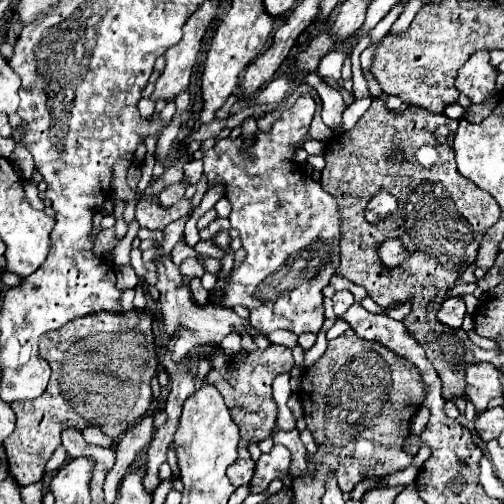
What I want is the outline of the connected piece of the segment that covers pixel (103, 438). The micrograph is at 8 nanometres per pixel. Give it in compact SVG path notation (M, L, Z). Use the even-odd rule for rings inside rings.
M86 428L82 430L82 436L88 444L96 444L96 446L104 446L104 448L110 448L114 444L114 440L106 434L100 432L100 428Z

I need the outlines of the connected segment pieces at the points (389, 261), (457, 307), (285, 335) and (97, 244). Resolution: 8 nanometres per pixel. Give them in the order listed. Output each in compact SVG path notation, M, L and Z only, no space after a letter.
M386 240L380 246L378 254L380 254L382 264L386 268L394 268L394 266L398 266L400 262L404 262L408 258L408 252L402 248L402 242L400 240Z
M450 298L448 304L442 302L440 310L438 310L438 320L440 324L448 326L448 328L460 328L462 326L462 318L466 314L466 306L460 298Z
M274 330L274 332L270 332L268 338L272 344L282 344L288 348L294 348L298 342L298 336L294 332L288 332L288 330Z
M100 230L96 240L94 240L94 252L96 252L96 256L108 254L108 250L114 250L116 244L118 242L114 238L114 230Z

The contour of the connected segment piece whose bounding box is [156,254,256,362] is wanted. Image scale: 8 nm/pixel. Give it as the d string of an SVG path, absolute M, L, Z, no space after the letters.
M162 254L160 258L156 258L156 274L158 274L158 282L156 282L156 290L160 292L160 312L162 312L162 322L164 322L164 330L168 334L168 340L176 338L174 350L172 350L172 360L180 362L188 352L192 352L198 346L204 344L220 344L220 340L224 336L230 334L230 330L238 330L242 332L244 328L254 336L256 330L250 326L248 320L242 320L240 316L236 316L234 310L230 308L222 308L222 306L214 306L214 304L196 304L190 296L188 296L188 284L186 278L180 274L180 268L170 260L168 254Z

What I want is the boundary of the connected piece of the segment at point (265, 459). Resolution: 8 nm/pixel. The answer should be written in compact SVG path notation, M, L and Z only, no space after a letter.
M274 444L268 454L262 454L256 462L254 476L250 480L252 494L260 494L268 490L268 484L276 478L286 478L290 466L290 451L280 444Z

